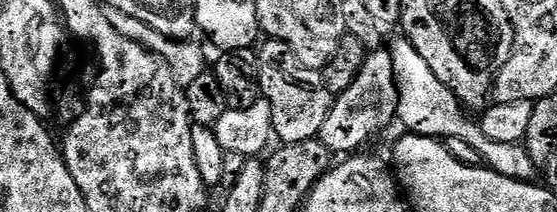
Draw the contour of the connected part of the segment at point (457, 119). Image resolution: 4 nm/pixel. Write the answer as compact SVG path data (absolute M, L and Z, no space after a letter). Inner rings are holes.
M404 35L394 37L388 44L388 50L392 57L393 75L396 77L398 89L397 118L400 123L402 121L407 132L437 139L464 139L476 150L482 158L482 163L491 171L509 179L530 181L535 178L536 168L525 146L522 143L492 141L490 137L485 136L481 124L477 120L472 121L473 116L465 111L450 87L436 77L436 73L429 68L428 61L420 56L410 39Z

